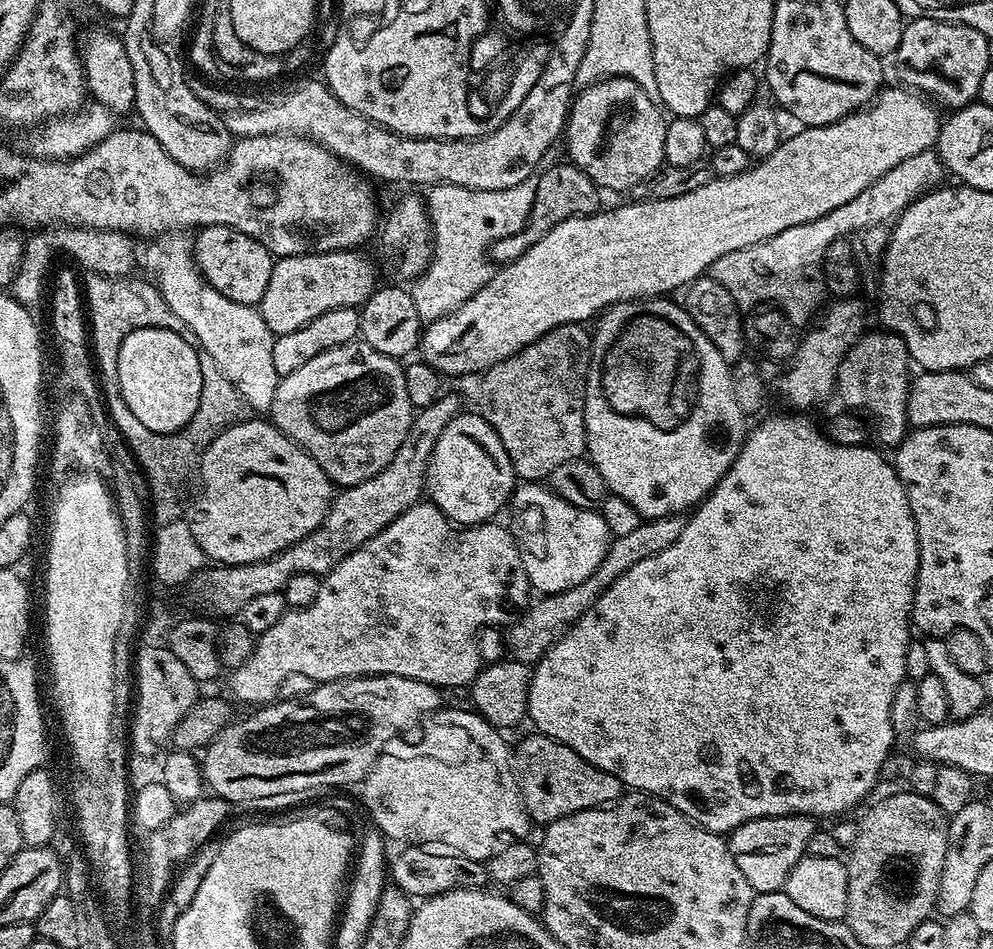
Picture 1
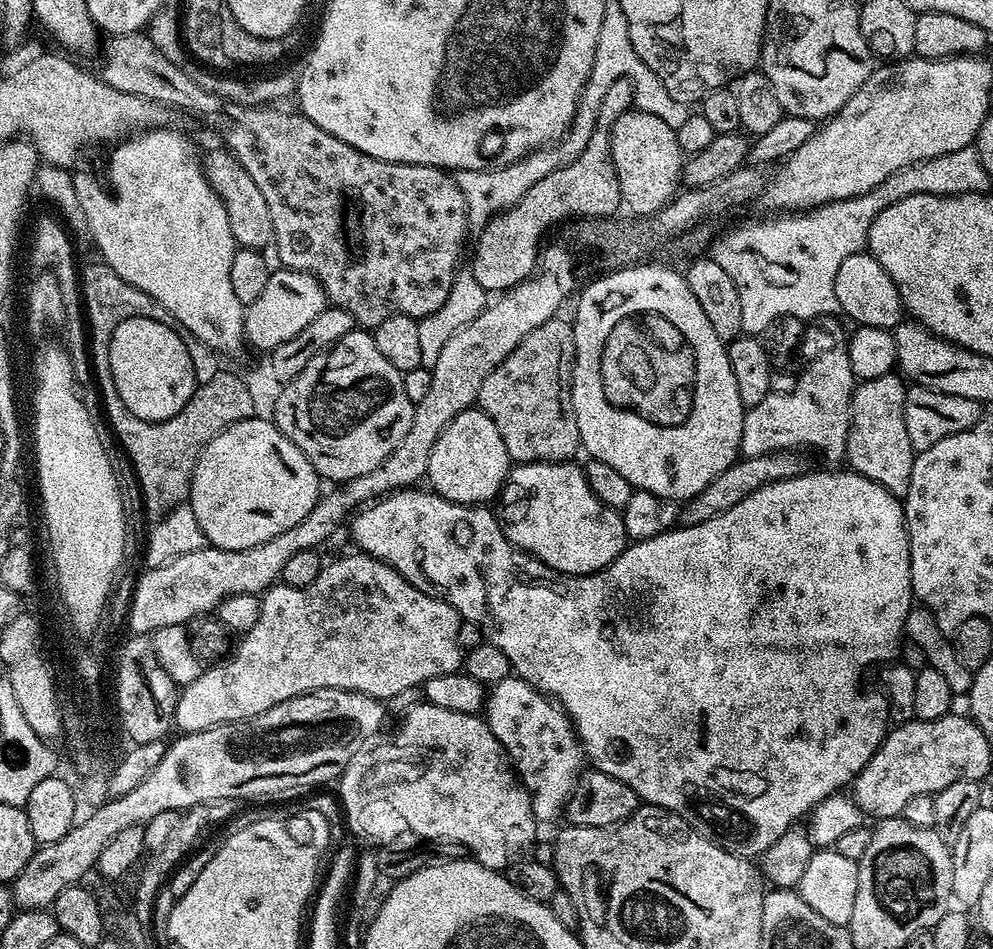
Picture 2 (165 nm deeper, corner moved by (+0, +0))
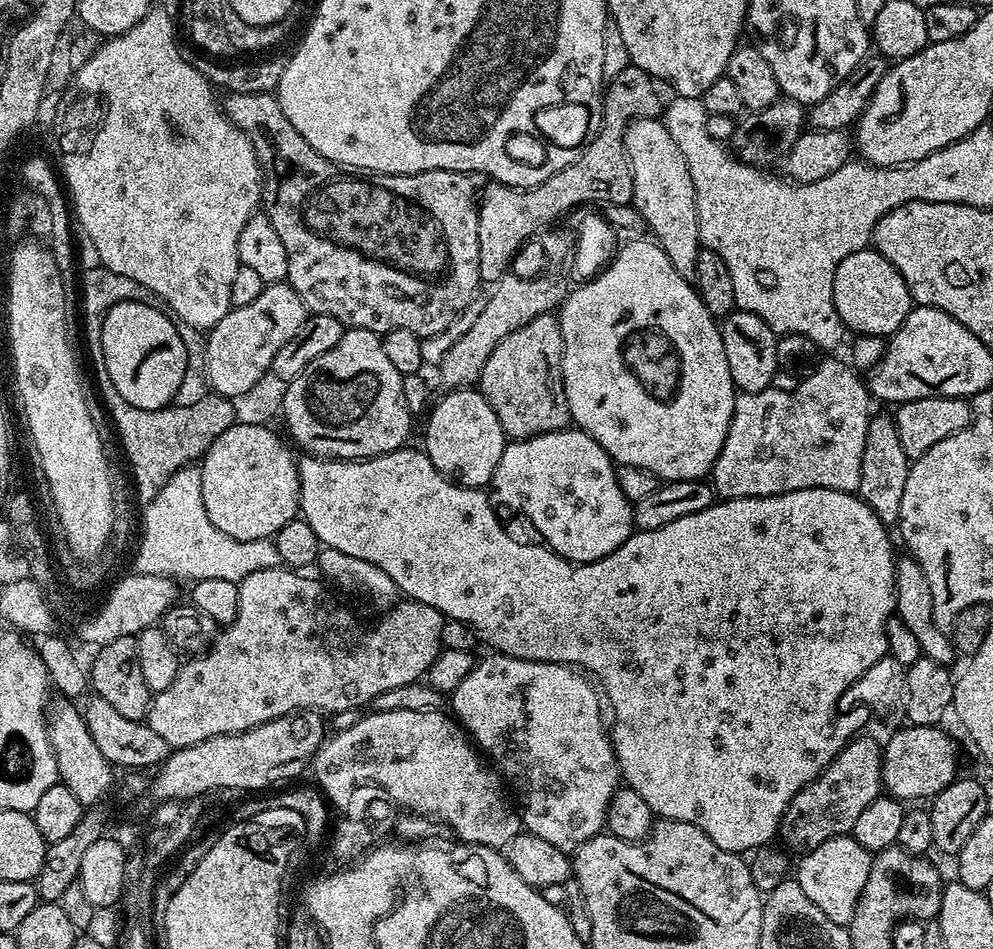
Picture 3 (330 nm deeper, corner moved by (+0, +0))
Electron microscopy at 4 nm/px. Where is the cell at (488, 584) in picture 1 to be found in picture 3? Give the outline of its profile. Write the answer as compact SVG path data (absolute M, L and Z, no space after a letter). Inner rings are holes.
M277 566L258 570L250 574L244 580L239 581L240 597L238 598L238 614L234 622L223 625L222 630L216 636L216 641L211 641L210 647L191 657L189 662L181 663L178 674L166 690L155 693L152 698L152 705L148 708L146 723L158 734L158 738L166 738L166 742L174 750L178 748L188 748L198 742L206 742L215 736L233 736L235 732L248 732L252 728L262 726L271 720L277 720L283 716L291 716L293 712L303 712L305 710L315 710L321 714L328 712L344 712L347 708L360 708L371 705L378 694L386 694L386 690L394 690L394 686L406 686L417 683L427 673L428 668L435 658L442 651L442 641L444 638L444 621L446 617L434 606L426 606L422 602L411 598L401 599L391 605L388 612L377 624L372 624L368 629L359 628L356 625L356 616L352 612L347 612L344 608L336 608L336 600L319 584L321 581L307 580L307 575L293 570L287 566Z

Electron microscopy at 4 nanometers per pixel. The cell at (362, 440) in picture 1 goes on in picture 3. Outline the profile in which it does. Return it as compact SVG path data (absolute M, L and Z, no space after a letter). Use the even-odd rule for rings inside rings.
M348 328L342 334L338 346L326 350L326 354L318 354L318 358L314 358L314 362L310 362L310 366L306 366L306 370L302 370L302 374L298 374L298 378L287 381L282 419L284 418L285 422L288 423L289 432L304 447L305 453L322 456L326 460L368 460L371 456L381 456L387 452L393 452L396 448L405 447L407 440L404 439L407 438L408 431L412 428L414 413L406 406L406 398L402 398L403 381L404 377L400 375L398 370L394 370L394 365L386 358L386 350L382 350L382 339L377 333L361 328Z

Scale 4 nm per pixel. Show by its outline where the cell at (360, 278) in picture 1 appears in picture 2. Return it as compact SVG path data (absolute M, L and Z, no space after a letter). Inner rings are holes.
M283 266L269 271L266 278L266 286L254 302L247 305L244 313L244 334L249 345L253 344L256 348L261 348L267 354L276 348L286 338L294 338L302 326L314 322L318 314L326 307L326 297L324 288L308 272L299 272L293 268Z

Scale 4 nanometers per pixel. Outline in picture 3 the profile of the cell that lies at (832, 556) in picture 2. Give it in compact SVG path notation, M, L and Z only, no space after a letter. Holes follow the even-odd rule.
M411 446L396 448L393 452L387 452L381 456L371 456L368 460L326 460L322 456L311 454L304 454L299 457L300 512L302 513L302 519L310 526L310 530L314 530L314 534L318 534L321 545L334 550L342 550L342 554L354 554L354 558L362 558L366 562L374 562L374 566L378 566L382 570L386 570L386 574L390 574L390 578L396 583L397 589L405 597L422 602L426 606L434 606L434 610L438 610L449 620L466 622L474 629L477 637L483 643L485 640L492 647L489 649L493 653L513 656L519 660L541 660L551 664L579 666L589 677L598 681L599 687L606 697L607 707L608 704L612 707L612 716L610 712L612 749L616 755L616 761L620 764L620 775L623 783L627 787L633 788L638 794L642 794L642 798L646 798L646 802L651 806L657 817L665 820L677 820L678 822L690 822L701 828L713 842L722 846L722 850L727 852L748 854L767 845L779 833L780 819L784 817L786 806L790 806L794 794L798 794L798 790L802 790L807 784L818 779L830 766L830 762L834 762L834 758L845 748L849 740L863 729L860 727L867 720L870 720L870 713L867 708L860 706L852 710L856 712L836 712L836 703L843 696L845 699L852 684L858 682L858 678L862 678L862 674L866 674L866 670L870 670L870 666L874 666L874 662L878 662L883 656L888 655L888 643L886 642L884 627L888 619L894 615L896 607L896 561L898 556L897 553L892 553L892 540L888 537L889 529L878 518L878 514L874 514L874 510L870 510L868 503L860 499L859 495L839 492L838 490L826 490L825 488L794 490L793 492L784 492L780 496L743 496L740 500L724 498L719 502L713 502L706 510L698 510L698 514L686 514L686 518L677 518L676 521L670 522L667 526L662 526L658 530L633 531L631 538L622 546L618 546L618 550L614 550L614 554L596 560L593 564L573 564L570 560L563 560L558 553L552 551L543 543L519 544L510 533L504 532L499 518L496 517L495 510L492 509L493 501L487 491L478 488L464 488L461 484L455 484L438 471L434 462L430 462L427 452L419 447L416 448L411 448Z

